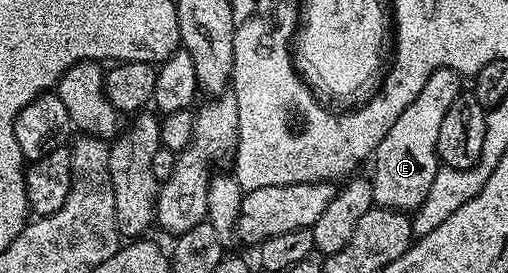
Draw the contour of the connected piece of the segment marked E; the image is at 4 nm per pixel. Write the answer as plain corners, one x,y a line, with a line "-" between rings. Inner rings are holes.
434,69
432,75
425,79
423,91
415,95
415,99
391,123
391,131
383,135
371,158
373,173
373,203
383,209
399,209
415,211
427,199
427,191
431,191
431,183
439,168
437,156
437,140
439,126
443,123
443,115
447,115
447,107
462,96
462,74
453,69

